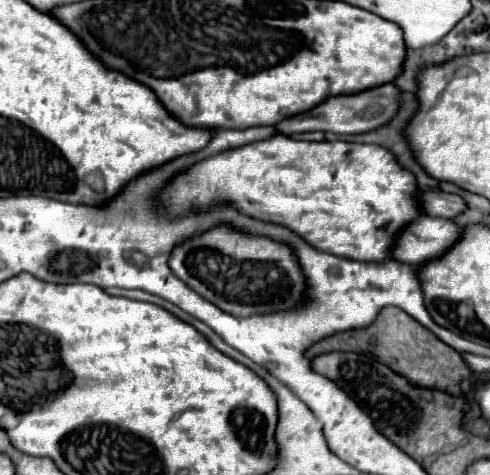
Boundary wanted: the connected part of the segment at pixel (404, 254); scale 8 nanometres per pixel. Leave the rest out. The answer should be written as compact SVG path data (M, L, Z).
M421 215L398 234L389 261L425 263L443 255L459 239L459 233L461 229L453 221Z

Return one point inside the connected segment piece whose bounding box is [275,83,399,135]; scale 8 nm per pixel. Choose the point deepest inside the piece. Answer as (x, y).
(345, 114)

